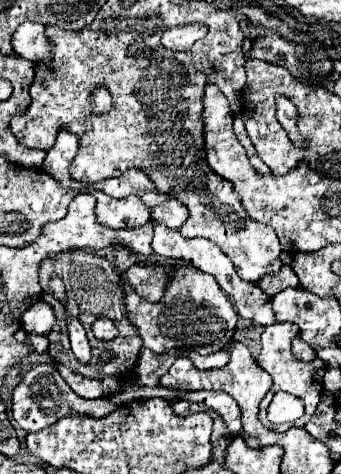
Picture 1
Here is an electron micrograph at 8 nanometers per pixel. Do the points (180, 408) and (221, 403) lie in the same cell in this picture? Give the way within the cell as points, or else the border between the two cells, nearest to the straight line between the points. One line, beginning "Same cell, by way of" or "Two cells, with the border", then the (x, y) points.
Two cells, with the border (200, 405), (205, 405), (208, 411)

